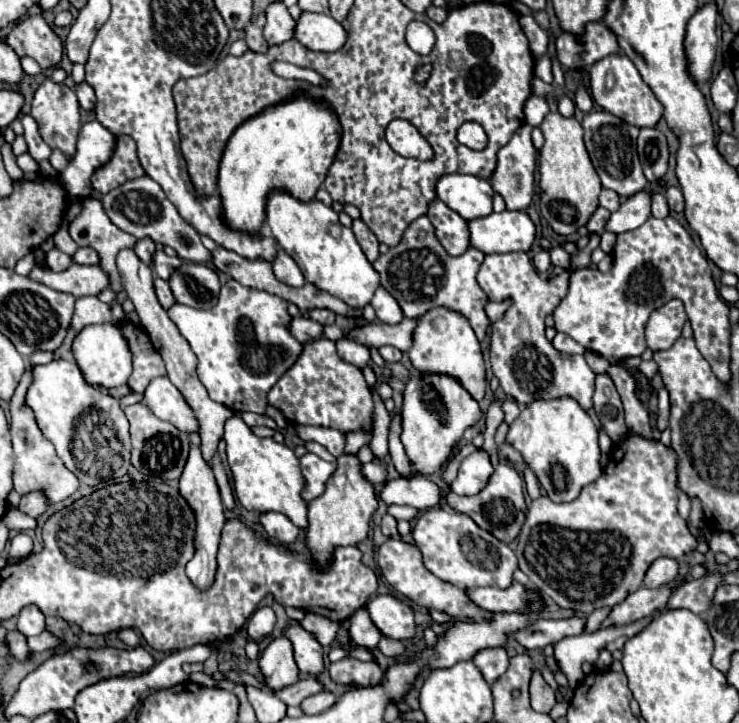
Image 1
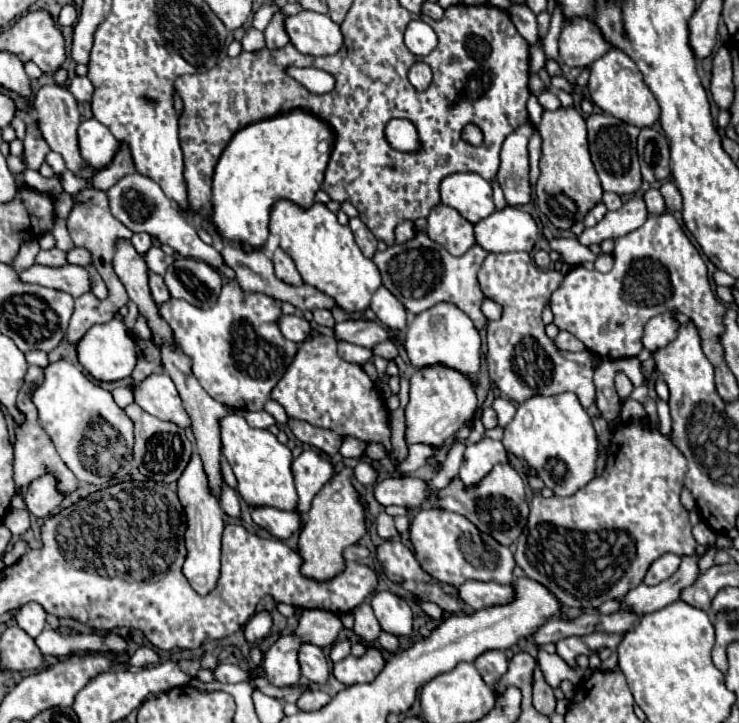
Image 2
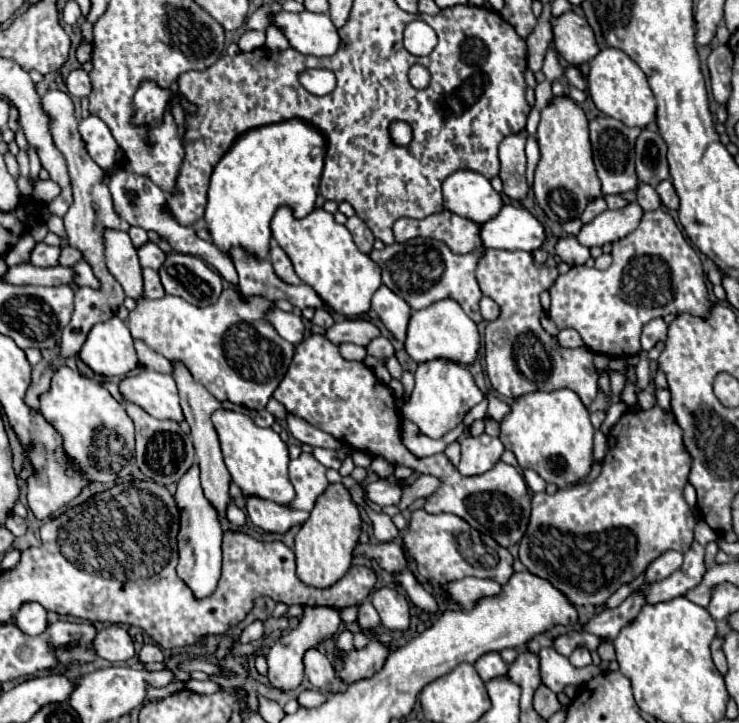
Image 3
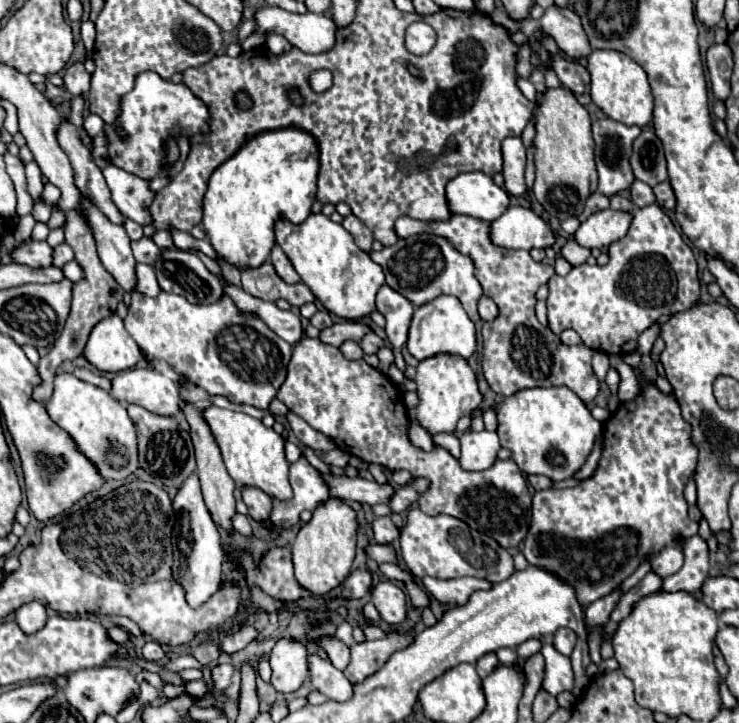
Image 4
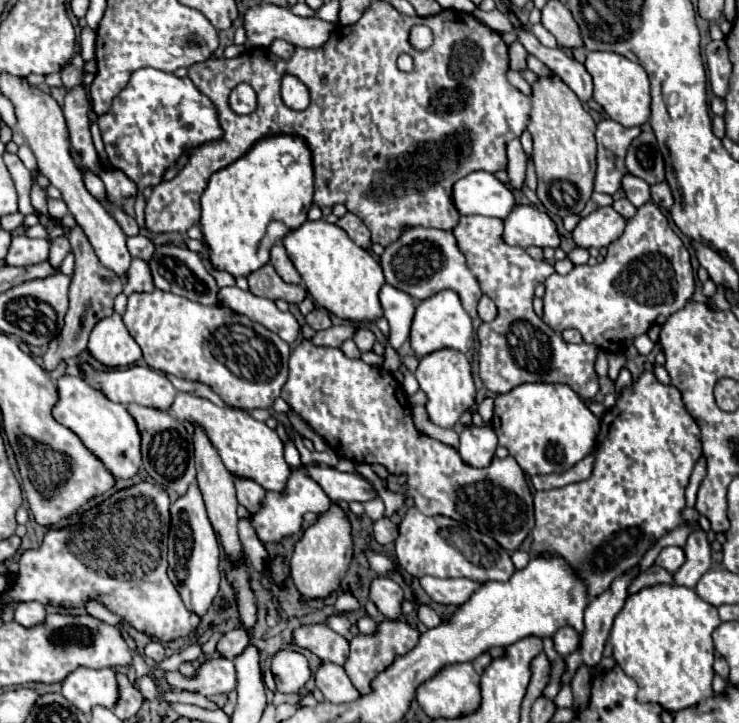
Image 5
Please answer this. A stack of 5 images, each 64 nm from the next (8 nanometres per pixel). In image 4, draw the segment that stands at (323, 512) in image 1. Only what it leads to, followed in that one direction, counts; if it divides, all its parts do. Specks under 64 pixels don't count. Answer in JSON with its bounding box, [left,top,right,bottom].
[292,496,356,596]

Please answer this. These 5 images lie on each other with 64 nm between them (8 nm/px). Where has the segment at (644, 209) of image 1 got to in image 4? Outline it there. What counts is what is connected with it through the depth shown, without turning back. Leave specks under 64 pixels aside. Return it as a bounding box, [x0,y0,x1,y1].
[574,210,632,248]

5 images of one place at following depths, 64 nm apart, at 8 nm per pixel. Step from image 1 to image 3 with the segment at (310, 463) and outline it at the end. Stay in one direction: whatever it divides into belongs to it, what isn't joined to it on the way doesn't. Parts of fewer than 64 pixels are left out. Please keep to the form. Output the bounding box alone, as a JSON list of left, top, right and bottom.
[290,452,326,512]

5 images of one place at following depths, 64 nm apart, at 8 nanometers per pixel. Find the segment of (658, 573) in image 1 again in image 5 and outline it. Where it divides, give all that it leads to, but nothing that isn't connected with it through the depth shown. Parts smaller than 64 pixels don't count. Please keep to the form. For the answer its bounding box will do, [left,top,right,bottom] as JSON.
[656,546,684,574]

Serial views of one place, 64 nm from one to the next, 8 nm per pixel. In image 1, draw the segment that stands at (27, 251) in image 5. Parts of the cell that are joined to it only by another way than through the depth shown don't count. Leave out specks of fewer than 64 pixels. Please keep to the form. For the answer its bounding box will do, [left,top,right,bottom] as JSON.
[46,248,72,272]

